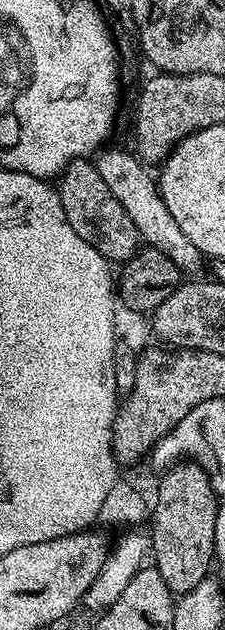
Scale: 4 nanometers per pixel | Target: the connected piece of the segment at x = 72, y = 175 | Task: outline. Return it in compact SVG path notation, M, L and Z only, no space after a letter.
M92 160L72 161L60 174L60 181L61 185L58 184L56 190L61 197L63 215L67 215L67 223L71 223L79 239L91 243L91 247L95 247L95 251L99 251L99 255L103 255L110 263L124 263L137 254L139 236L135 223L127 215L123 204L107 189Z

